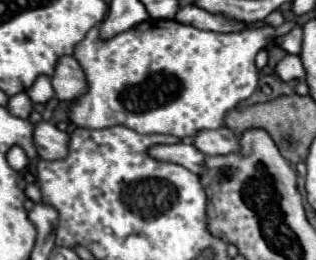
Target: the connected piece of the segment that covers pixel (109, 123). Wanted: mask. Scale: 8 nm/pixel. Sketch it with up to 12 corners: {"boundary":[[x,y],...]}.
{"boundary":[[146,20],[74,48],[78,128],[194,136],[258,86],[296,22]]}

